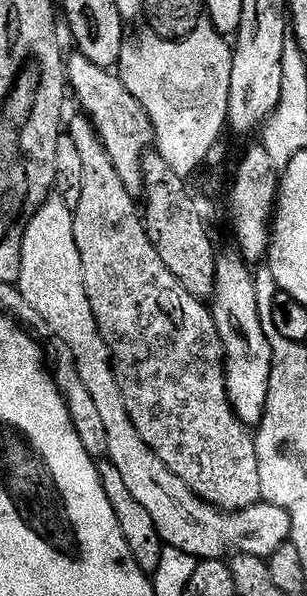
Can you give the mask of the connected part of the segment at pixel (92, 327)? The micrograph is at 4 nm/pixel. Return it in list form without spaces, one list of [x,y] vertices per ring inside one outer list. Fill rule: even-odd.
[[[47,198],[36,216],[32,216],[32,220],[26,225],[20,252],[20,276],[16,285],[28,304],[36,308],[41,325],[46,325],[74,357],[76,372],[80,372],[80,380],[84,388],[88,388],[96,409],[100,412],[100,420],[104,420],[104,432],[108,436],[108,452],[105,457],[116,468],[116,472],[120,472],[128,492],[132,492],[133,498],[152,515],[156,532],[160,532],[165,545],[180,548],[180,552],[194,560],[222,560],[227,557],[226,550],[269,560],[276,551],[291,541],[290,517],[285,509],[276,508],[271,502],[261,501],[237,512],[218,510],[194,494],[192,488],[188,488],[188,484],[184,484],[184,480],[180,480],[180,476],[176,476],[176,472],[172,472],[168,464],[164,464],[164,460],[160,460],[160,456],[156,456],[156,452],[148,448],[148,444],[144,444],[140,432],[136,432],[136,426],[128,416],[128,410],[124,408],[123,396],[110,360],[110,349],[98,331],[98,321],[88,300],[88,288],[84,288],[84,264],[80,264],[80,248],[76,248],[74,212],[69,210],[62,198]]]

